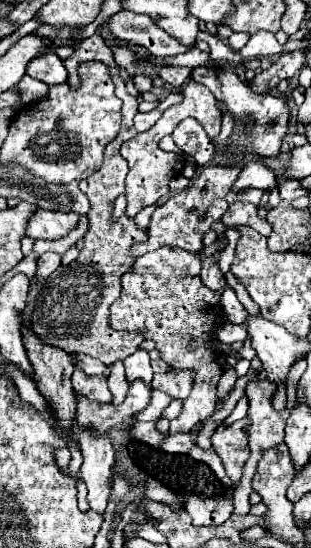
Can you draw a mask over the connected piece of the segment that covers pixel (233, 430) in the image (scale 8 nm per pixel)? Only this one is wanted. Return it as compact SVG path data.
M244 418L244 420L230 424L230 426L218 426L214 436L212 436L212 448L222 458L226 474L234 482L234 488L240 484L242 468L250 456L248 438L244 432L246 424L248 424L248 420Z

